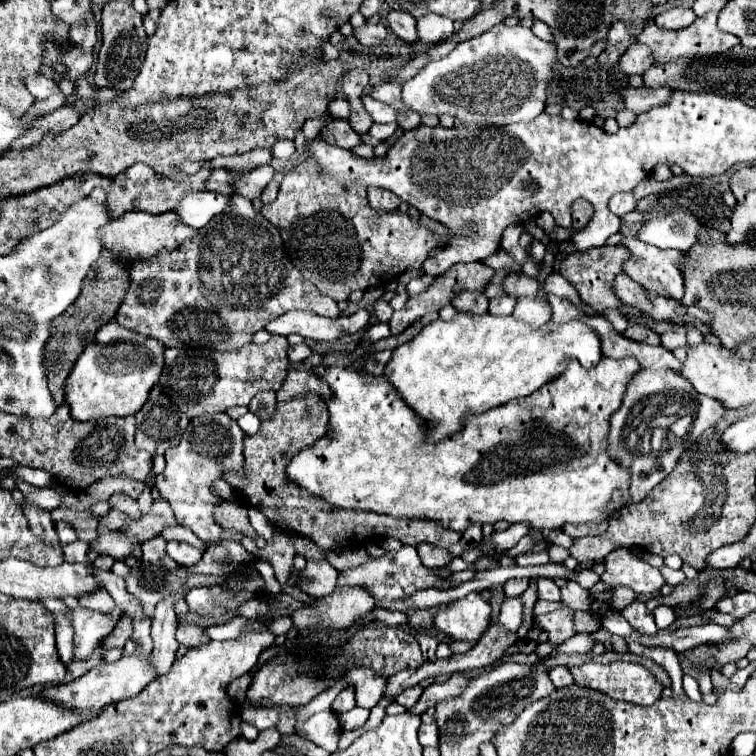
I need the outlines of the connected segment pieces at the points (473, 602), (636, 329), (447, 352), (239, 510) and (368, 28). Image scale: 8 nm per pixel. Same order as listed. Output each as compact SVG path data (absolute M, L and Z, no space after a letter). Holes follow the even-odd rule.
M471 592L457 602L441 604L435 616L435 628L453 640L479 642L489 628L489 618L491 604L479 592Z
M631 324L631 326L623 332L623 336L631 338L631 340L637 340L637 342L645 342L645 344L661 344L661 342L659 342L659 336L657 336L651 328L641 326L641 324Z
M459 312L459 316L449 322L441 318L433 320L411 342L397 346L383 376L397 390L403 402L427 422L429 440L441 442L463 428L467 414L481 414L495 406L507 404L513 398L533 394L543 384L559 376L569 360L579 360L585 368L593 368L601 360L599 336L589 326L583 326L581 320L571 320L567 324L547 322L537 330L529 330L529 326L523 326L523 322L513 316L493 316L489 312L477 316Z
M223 501L216 506L214 516L223 528L239 530L241 534L245 534L245 536L249 536L253 540L257 538L257 532L255 532L255 528L251 526L251 522L247 518L247 506L231 501ZM227 506L229 506L229 512L227 512Z
M363 24L361 28L353 30L353 36L363 44L363 46L379 46L385 36L387 36L387 28L383 24Z

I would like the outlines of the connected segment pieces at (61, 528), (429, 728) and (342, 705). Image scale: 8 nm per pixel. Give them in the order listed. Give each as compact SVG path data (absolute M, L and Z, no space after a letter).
M55 522L55 528L57 528L57 534L59 534L59 540L61 540L61 544L69 544L69 542L75 542L77 540L77 534L75 534L75 530L73 530L73 526L71 524L67 524L67 522Z
M425 724L419 728L419 742L421 746L437 746L439 742L439 732L437 732L437 724Z
M349 686L335 698L335 704L333 704L331 710L337 712L337 714L343 714L343 712L347 712L351 708L355 708L355 694L353 694L353 688Z

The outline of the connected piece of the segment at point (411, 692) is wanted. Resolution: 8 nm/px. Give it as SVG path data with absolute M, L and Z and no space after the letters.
M411 686L411 688L403 690L403 694L399 694L399 696L395 698L395 702L399 702L401 706L405 706L405 708L409 710L409 708L419 700L421 692L423 692L423 688L421 688L421 686Z

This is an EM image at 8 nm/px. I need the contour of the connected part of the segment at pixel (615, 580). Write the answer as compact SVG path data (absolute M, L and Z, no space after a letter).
M623 546L607 554L601 580L613 590L619 586L627 586L633 588L637 594L653 594L665 584L665 578L657 568L637 558L635 554L631 554L629 548Z

